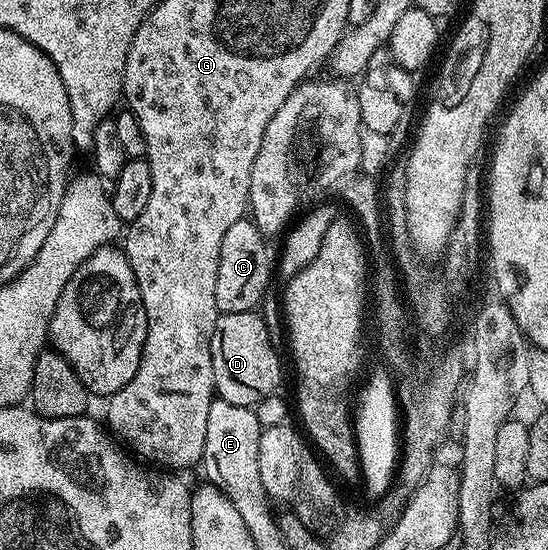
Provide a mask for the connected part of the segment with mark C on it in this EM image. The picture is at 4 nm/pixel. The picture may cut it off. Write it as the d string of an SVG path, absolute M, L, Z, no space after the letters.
M242 218L231 222L223 234L217 259L217 277L215 278L215 306L221 314L239 314L252 312L257 303L265 296L265 287L269 284L271 260L265 249L266 237L262 236L252 219Z

